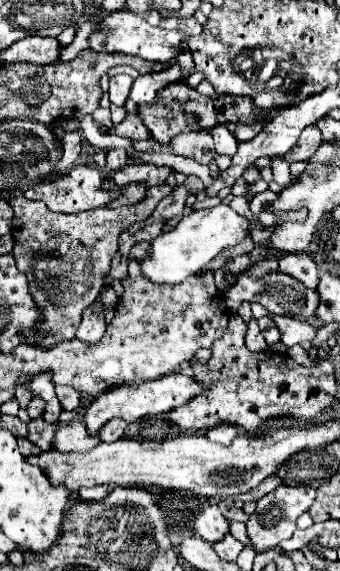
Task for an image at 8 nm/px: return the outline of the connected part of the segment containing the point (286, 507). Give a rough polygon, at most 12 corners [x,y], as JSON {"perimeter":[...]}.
{"perimeter":[[280,485],[258,501],[246,521],[254,553],[280,545],[312,505],[308,485]]}

